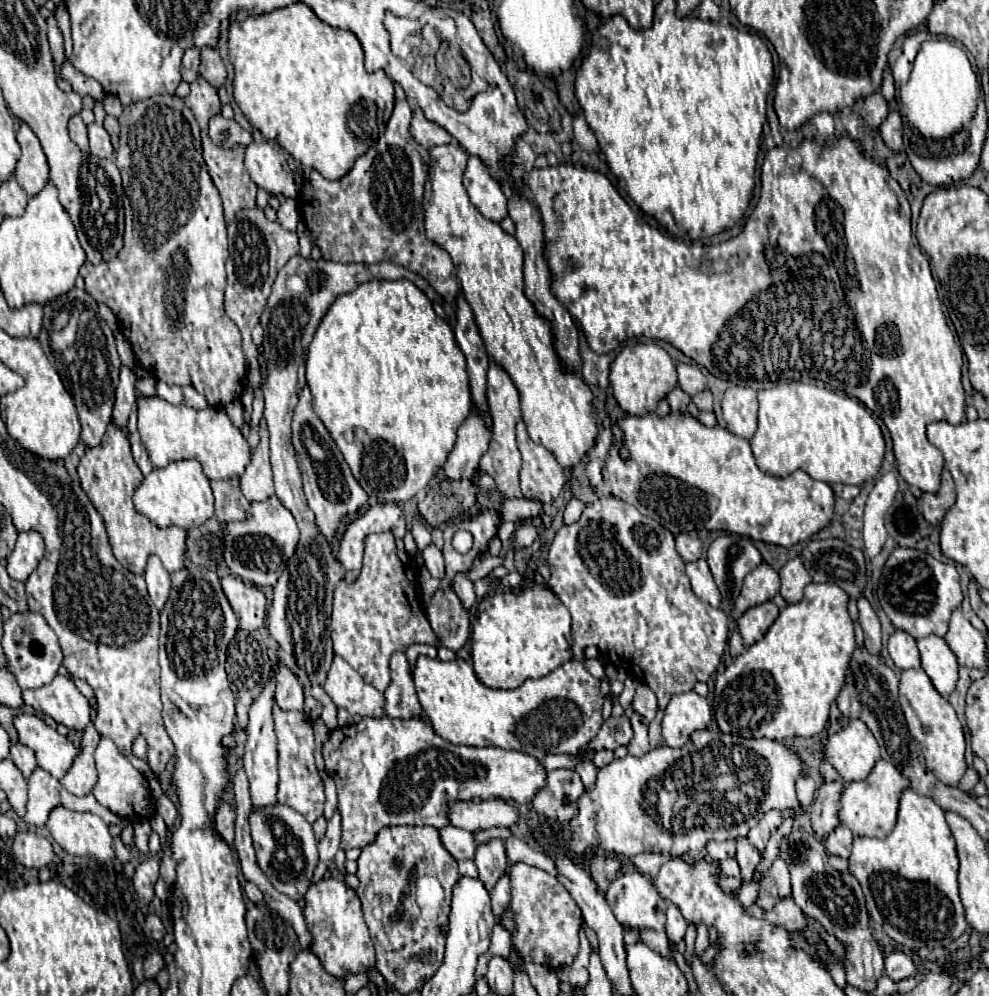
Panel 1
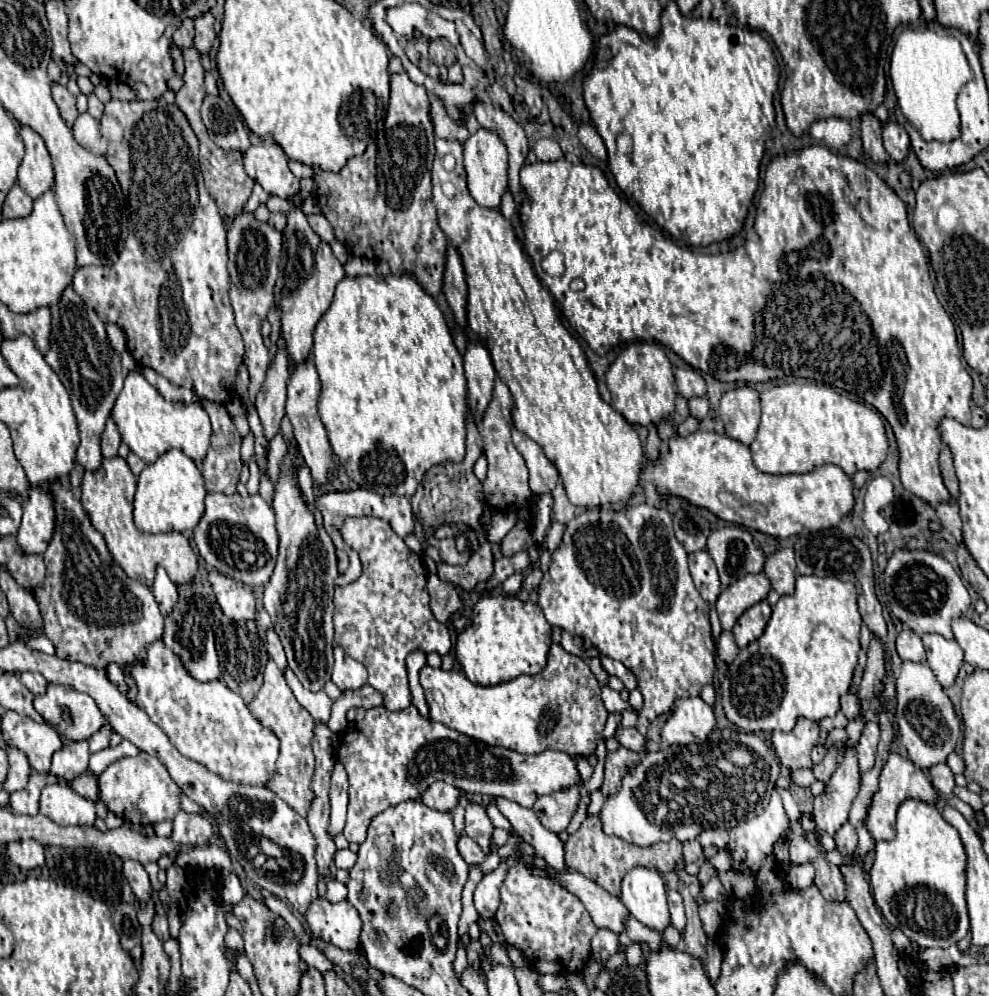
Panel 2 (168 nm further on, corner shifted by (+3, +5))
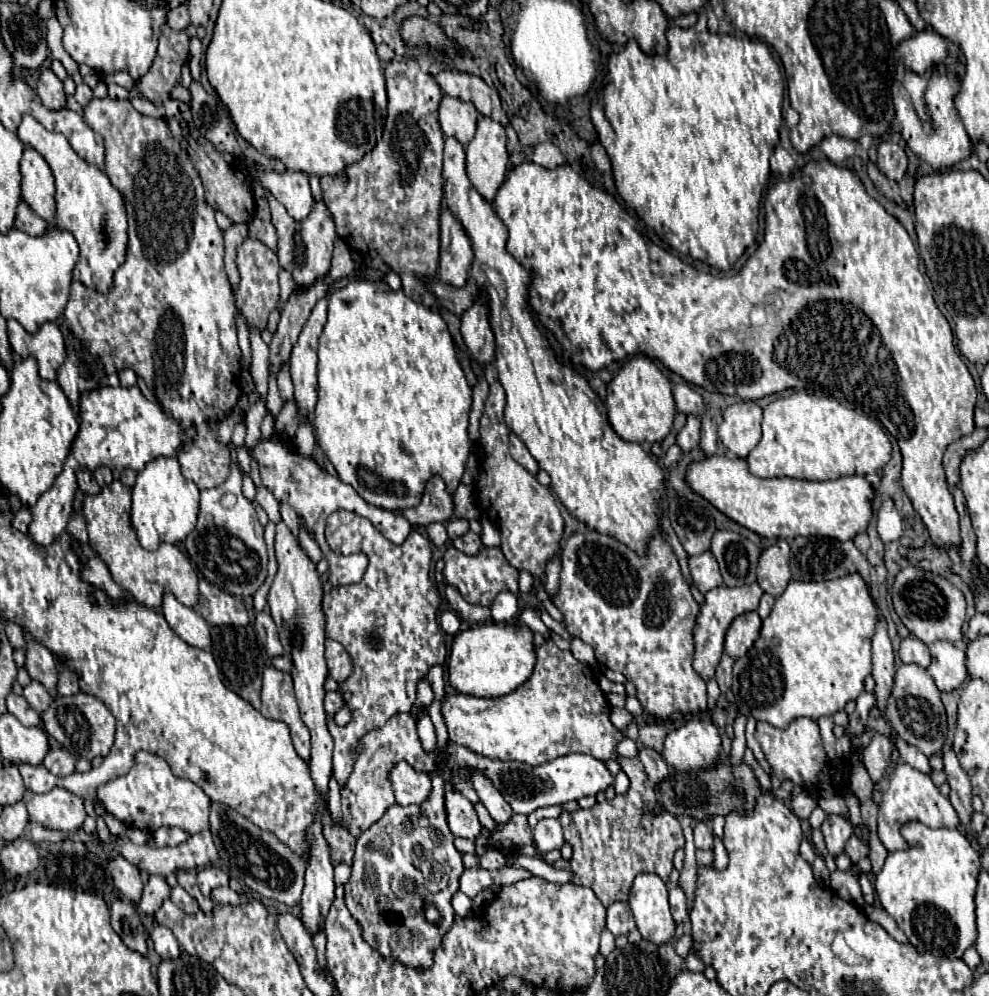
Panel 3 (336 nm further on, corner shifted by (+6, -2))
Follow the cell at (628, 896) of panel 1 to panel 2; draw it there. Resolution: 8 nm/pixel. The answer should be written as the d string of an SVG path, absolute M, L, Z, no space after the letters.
M632 868L622 880L622 904L644 926L662 932L668 924L668 902L662 876L652 868Z

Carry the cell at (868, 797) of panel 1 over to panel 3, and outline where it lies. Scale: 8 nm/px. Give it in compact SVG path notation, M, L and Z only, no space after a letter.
M899 763L893 773L889 775L889 785L883 791L881 803L879 803L879 839L885 845L887 851L897 851L897 849L905 849L905 839L899 833L899 827L907 821L921 821L933 829L937 827L949 827L955 829L959 827L959 819L957 813L953 809L953 805L949 803L947 797L943 797L939 793L939 789L933 785L931 777L913 769L907 763Z

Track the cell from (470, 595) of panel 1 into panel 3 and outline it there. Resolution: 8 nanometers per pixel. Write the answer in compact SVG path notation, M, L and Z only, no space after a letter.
M441 523L429 525L429 527L427 527L427 533L429 533L429 539L431 539L431 543L433 543L435 547L443 547L443 545L449 541L447 531L445 531L445 525L441 525Z

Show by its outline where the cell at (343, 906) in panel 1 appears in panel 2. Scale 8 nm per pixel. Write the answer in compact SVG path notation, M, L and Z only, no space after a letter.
M318 898L310 904L306 922L314 936L334 946L340 946L344 950L354 950L360 946L362 920L348 900L332 904L326 898Z

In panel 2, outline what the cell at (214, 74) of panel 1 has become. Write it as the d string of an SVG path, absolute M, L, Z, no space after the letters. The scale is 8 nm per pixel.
M204 12L204 14L200 14L200 18L194 18L194 28L196 28L194 48L196 48L198 52L202 52L202 54L208 54L208 50L212 48L214 38L216 38L212 12Z

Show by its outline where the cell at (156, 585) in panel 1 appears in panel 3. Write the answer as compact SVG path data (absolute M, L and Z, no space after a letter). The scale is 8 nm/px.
M173 593L163 595L161 613L167 619L169 627L191 647L209 649L209 627L203 617L199 617L191 607L179 603Z

